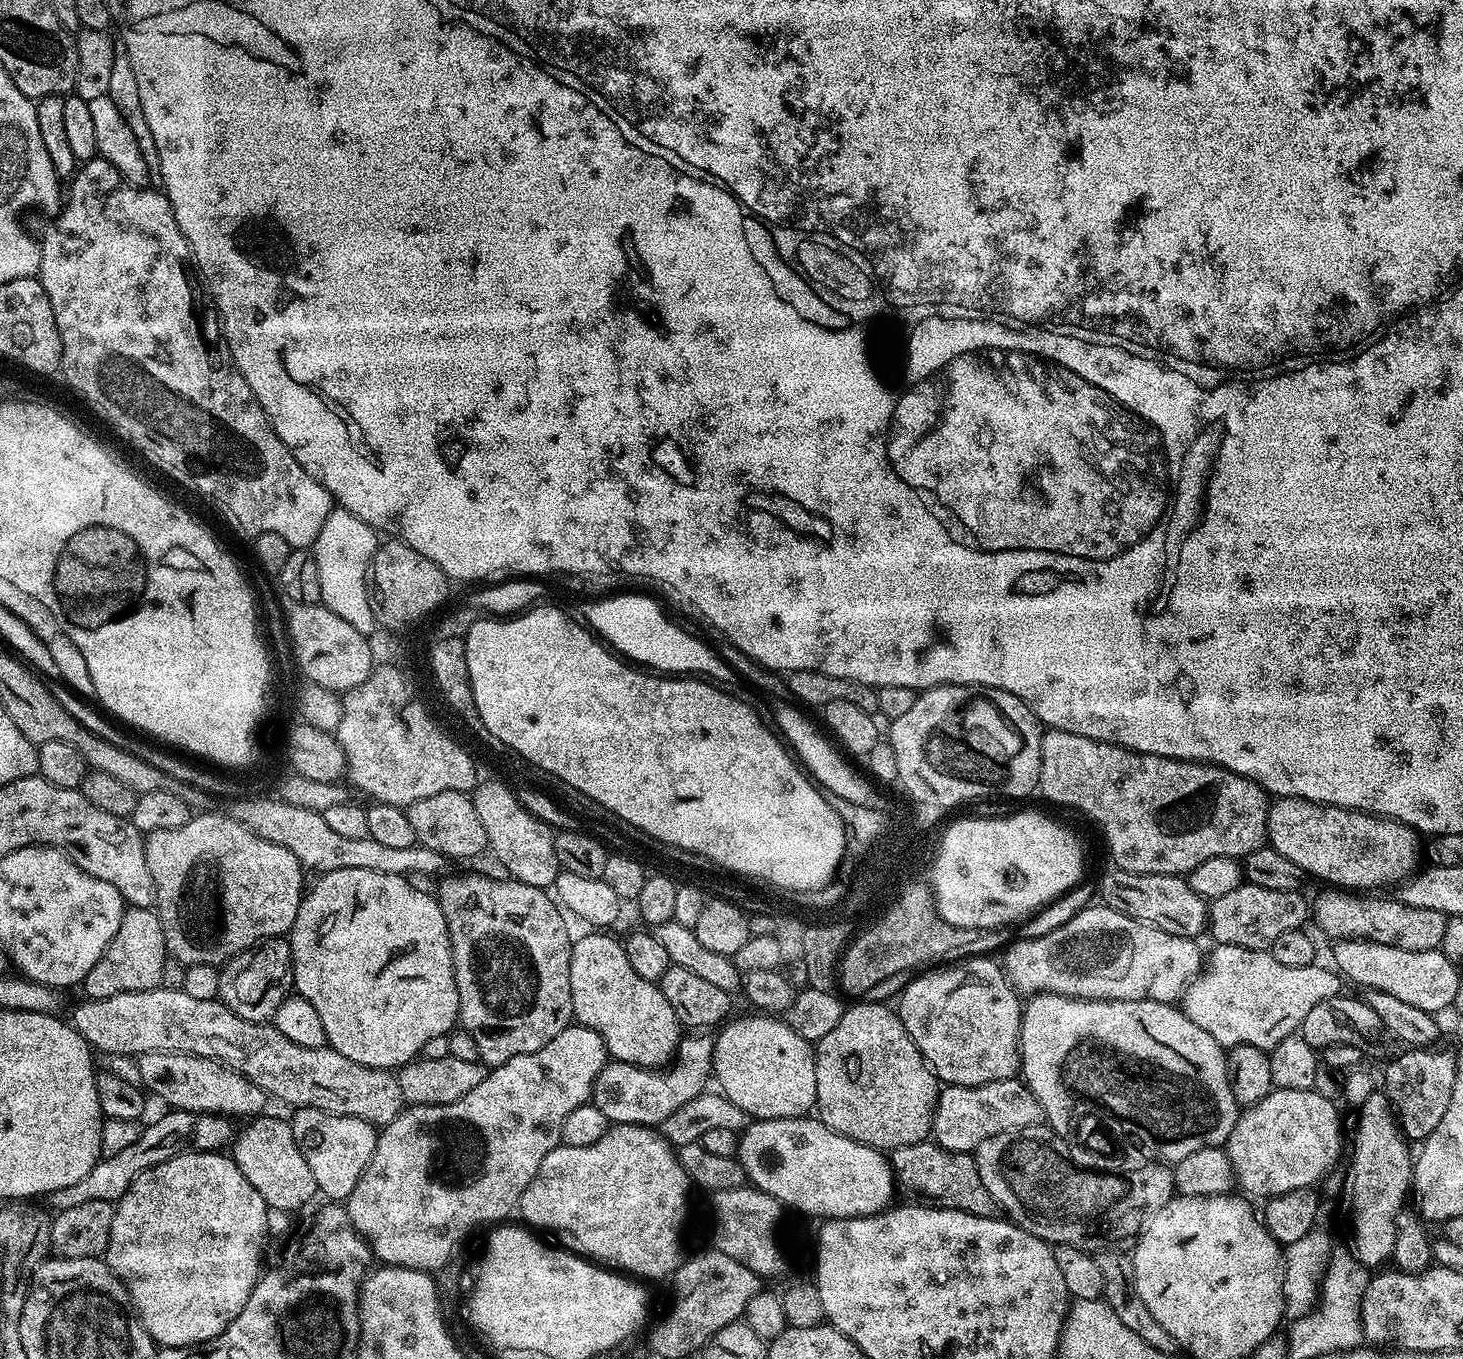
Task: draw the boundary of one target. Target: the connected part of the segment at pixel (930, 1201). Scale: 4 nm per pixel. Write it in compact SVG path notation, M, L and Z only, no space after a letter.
M935 1142L891 1149L890 1163L897 1185L909 1192L911 1199L933 1208L962 1210L982 1218L996 1216L996 1199L982 1186L982 1178L976 1173L976 1158L972 1152L951 1152Z

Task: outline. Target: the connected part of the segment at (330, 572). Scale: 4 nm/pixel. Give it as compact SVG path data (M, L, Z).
M336 506L326 518L322 531L310 549L314 562L318 562L320 603L367 637L371 637L372 631L378 628L370 595L370 569L377 547L376 529L345 508Z

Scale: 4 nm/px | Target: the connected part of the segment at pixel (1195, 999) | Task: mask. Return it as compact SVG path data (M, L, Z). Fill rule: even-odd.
M1216 944L1213 952L1207 953L1202 971L1189 983L1182 995L1182 1011L1194 1026L1202 1026L1210 1038L1214 1038L1220 1047L1227 1050L1239 1044L1258 1046L1271 1050L1282 1042L1282 1038L1301 1031L1301 1024L1310 1010L1320 1002L1341 995L1342 980L1331 967L1320 968L1319 963L1310 966L1282 966L1282 962L1272 957L1271 951L1258 948L1243 948L1229 944Z

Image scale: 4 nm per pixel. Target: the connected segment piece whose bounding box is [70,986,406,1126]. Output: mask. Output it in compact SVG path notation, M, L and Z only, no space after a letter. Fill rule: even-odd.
M151 988L141 992L123 992L101 1000L81 999L81 1004L70 1015L70 1023L78 1035L97 1053L113 1056L140 1057L144 1052L181 1052L187 1056L201 1056L233 1068L241 1072L250 1082L254 1082L269 1097L285 1100L296 1108L317 1108L330 1114L362 1118L373 1126L389 1124L391 1120L404 1111L406 1105L402 1098L402 1090L398 1090L395 1075L386 1068L371 1068L358 1062L350 1062L338 1054L338 1050L329 1048L311 1048L298 1046L285 1038L271 1023L250 1022L234 1010L224 1005L223 1000L202 1000L190 998L180 988Z

